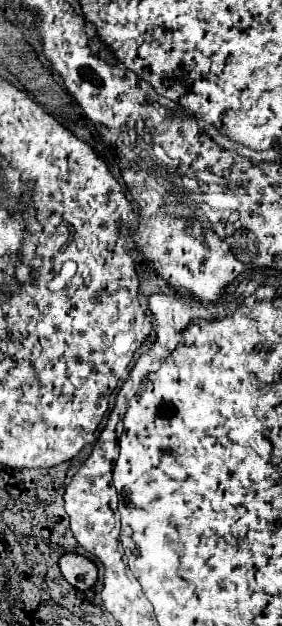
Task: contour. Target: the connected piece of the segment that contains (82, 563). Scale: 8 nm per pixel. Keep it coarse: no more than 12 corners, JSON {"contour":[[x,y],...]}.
{"contour":[[78,553],[58,561],[64,579],[76,589],[96,583],[96,565]]}

